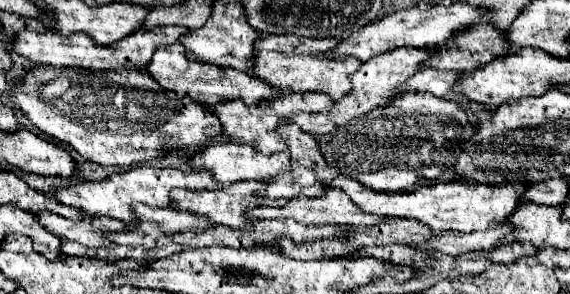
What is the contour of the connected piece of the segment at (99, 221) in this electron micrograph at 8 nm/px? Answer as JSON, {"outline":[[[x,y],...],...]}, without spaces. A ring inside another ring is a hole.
{"outline":[[[40,212],[36,214],[36,218],[40,224],[46,226],[46,230],[58,232],[62,238],[78,242],[88,248],[104,246],[104,232],[118,232],[126,228],[126,224],[114,222],[112,218],[84,218],[84,220],[72,222],[52,212]]]}

